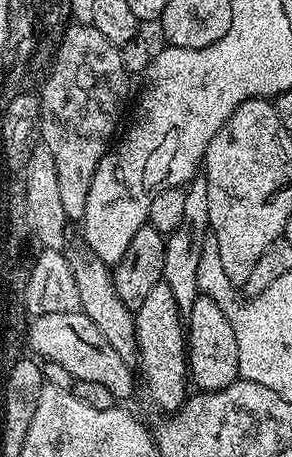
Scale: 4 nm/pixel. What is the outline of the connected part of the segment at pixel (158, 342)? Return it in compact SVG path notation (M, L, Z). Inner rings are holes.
M164 281L158 282L140 308L134 311L136 344L140 386L146 389L150 402L158 410L173 412L182 407L188 397L188 349L186 346L187 328L184 325L183 311L172 296L172 288Z

